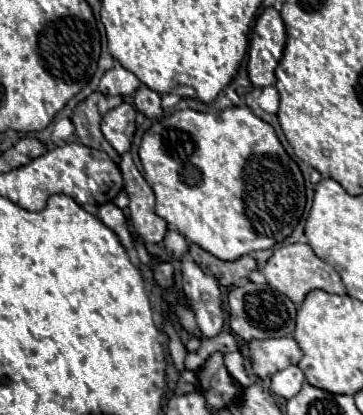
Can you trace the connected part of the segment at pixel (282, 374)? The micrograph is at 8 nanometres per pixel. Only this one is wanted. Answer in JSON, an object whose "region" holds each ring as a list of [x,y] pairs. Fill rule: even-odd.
{"region":[[[295,365],[283,369],[283,371],[277,371],[273,377],[271,377],[271,385],[269,389],[277,395],[277,397],[285,397],[285,399],[291,399],[295,397],[295,393],[299,393],[301,385],[305,383],[305,377],[303,377],[303,371]]]}

